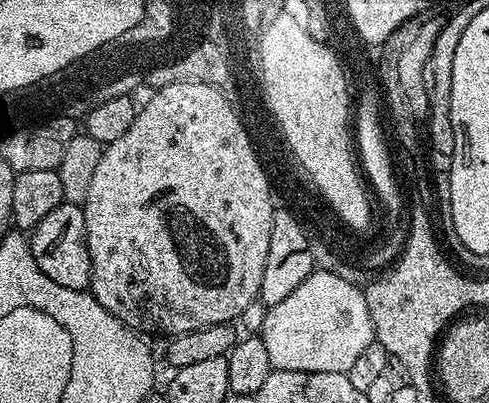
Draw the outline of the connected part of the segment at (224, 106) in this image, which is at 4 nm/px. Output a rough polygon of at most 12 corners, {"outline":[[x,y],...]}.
{"outline":[[214,88],[152,91],[82,204],[92,296],[162,338],[238,321],[267,184]]}

